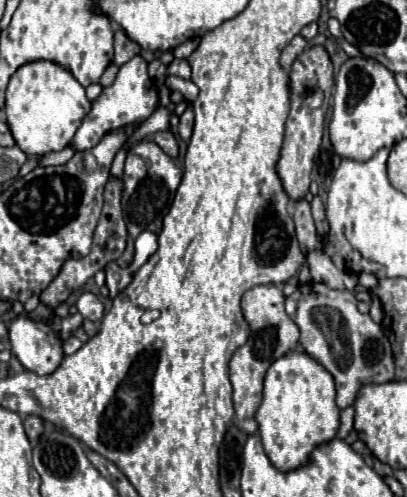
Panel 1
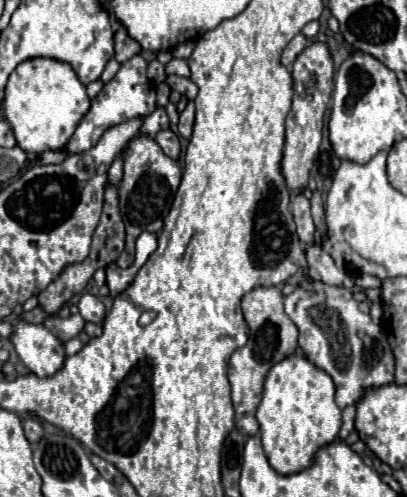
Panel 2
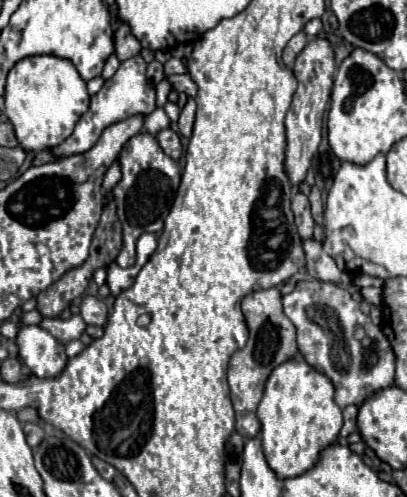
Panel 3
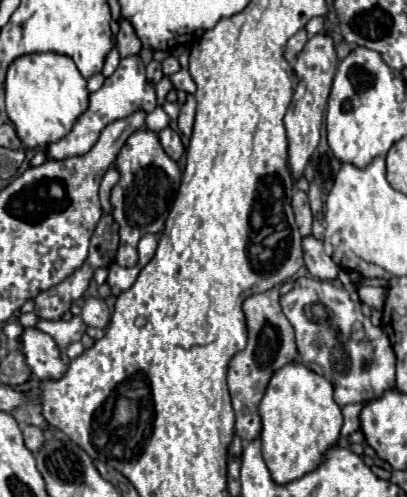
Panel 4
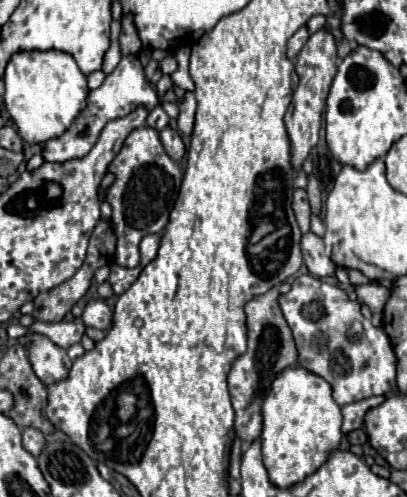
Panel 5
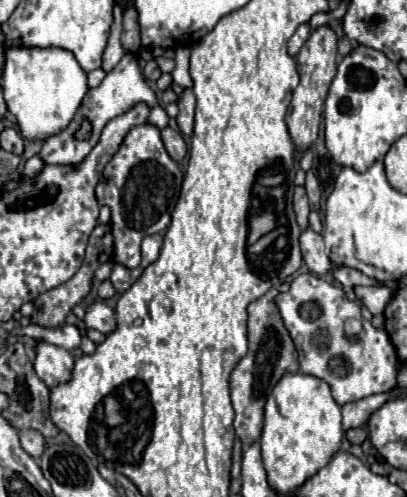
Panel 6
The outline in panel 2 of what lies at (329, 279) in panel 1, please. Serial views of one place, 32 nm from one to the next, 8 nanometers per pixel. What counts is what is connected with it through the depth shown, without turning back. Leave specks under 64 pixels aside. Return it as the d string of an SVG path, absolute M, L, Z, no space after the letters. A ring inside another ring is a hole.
M306 244L306 260L308 260L308 274L314 280L322 280L330 286L342 286L342 272L336 268L334 260L322 252L320 244Z

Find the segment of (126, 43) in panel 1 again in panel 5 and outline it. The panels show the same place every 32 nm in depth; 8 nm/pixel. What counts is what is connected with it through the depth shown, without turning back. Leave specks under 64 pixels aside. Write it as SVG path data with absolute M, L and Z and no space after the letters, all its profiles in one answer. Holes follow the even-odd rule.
M124 14L124 18L122 18L120 46L122 46L122 54L138 54L140 52L140 38L138 38L132 14Z

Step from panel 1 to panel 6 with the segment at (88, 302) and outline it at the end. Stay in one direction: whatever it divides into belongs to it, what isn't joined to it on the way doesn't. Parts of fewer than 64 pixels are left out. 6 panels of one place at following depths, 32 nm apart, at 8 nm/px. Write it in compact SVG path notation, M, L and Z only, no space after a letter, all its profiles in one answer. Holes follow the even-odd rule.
M96 302L86 310L84 322L88 328L94 328L102 334L110 334L116 330L116 314L104 302Z

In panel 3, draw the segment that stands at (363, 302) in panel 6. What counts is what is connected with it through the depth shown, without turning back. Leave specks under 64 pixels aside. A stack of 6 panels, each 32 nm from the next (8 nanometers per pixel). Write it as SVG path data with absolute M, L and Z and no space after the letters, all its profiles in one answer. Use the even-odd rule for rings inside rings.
M362 288L360 294L368 304L382 306L382 288Z

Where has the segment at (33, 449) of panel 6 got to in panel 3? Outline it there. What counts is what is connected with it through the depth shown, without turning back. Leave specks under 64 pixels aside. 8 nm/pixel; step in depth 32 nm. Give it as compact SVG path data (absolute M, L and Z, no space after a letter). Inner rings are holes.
M24 424L24 434L26 434L26 442L30 448L36 448L40 440L44 438L44 430L36 424Z

